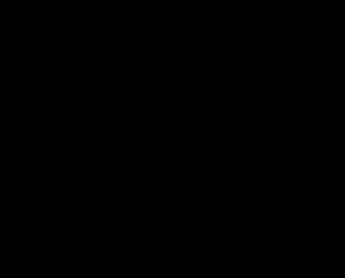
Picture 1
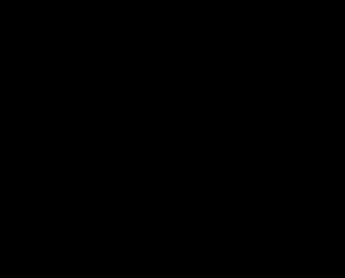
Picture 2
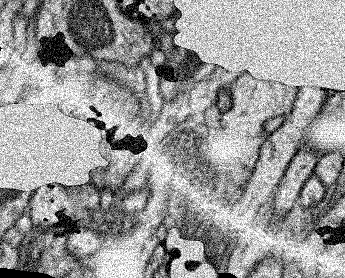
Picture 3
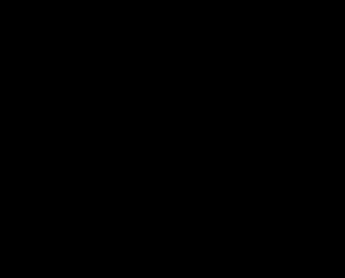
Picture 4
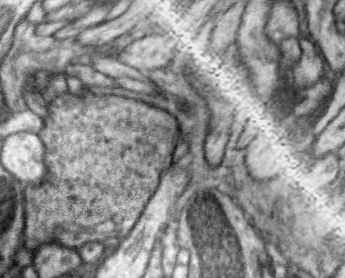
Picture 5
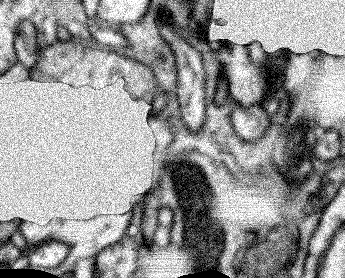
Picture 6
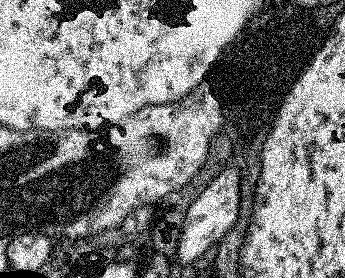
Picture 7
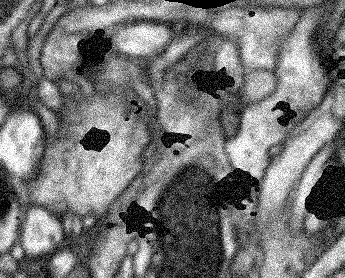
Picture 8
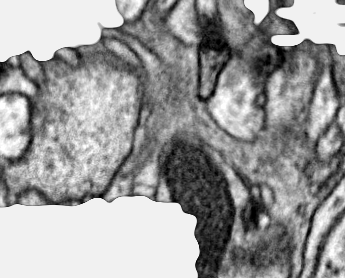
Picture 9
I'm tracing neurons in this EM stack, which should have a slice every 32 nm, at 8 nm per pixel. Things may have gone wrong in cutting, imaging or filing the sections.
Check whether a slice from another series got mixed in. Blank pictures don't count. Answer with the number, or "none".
7

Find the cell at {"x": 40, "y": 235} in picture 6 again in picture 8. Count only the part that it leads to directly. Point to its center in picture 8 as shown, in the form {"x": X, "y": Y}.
{"x": 44, "y": 232}

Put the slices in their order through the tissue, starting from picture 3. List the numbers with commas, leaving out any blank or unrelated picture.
3, 8, 9, 5, 6

